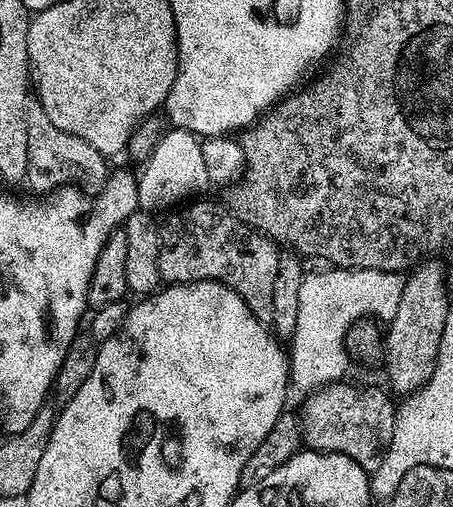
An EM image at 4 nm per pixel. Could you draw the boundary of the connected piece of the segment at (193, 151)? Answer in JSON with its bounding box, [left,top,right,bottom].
[136,128,210,213]

